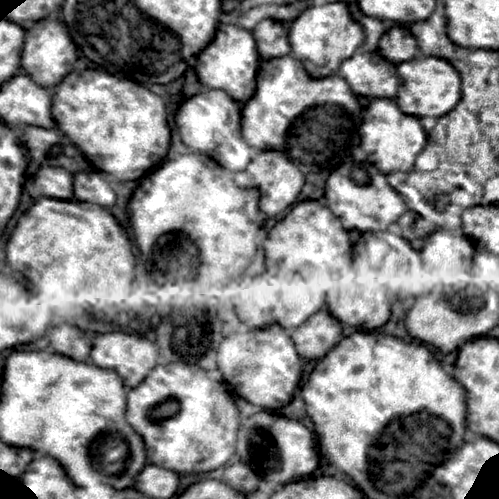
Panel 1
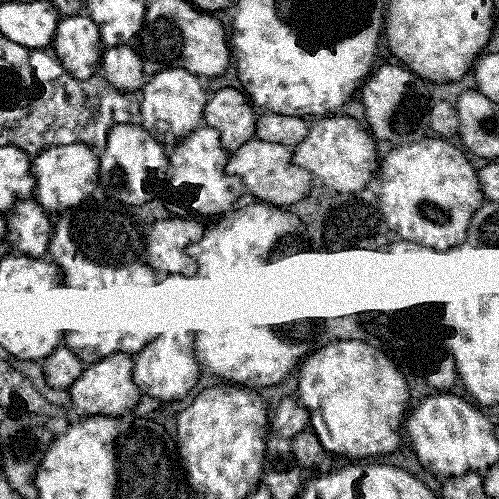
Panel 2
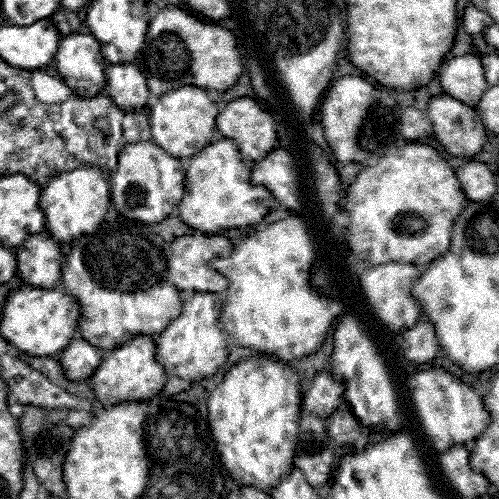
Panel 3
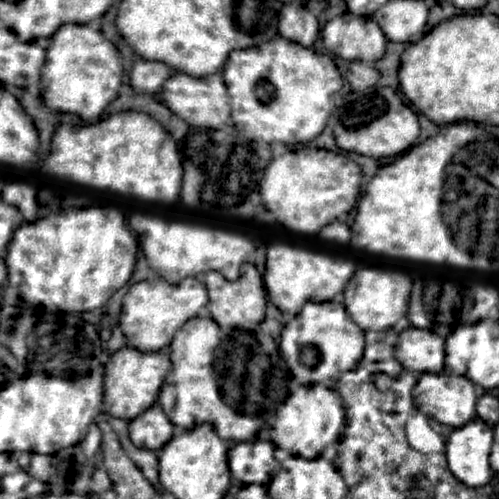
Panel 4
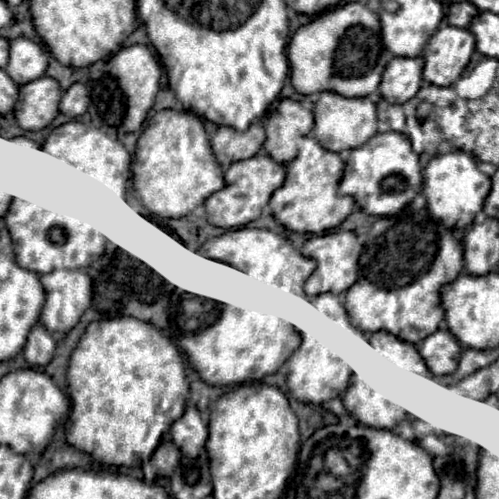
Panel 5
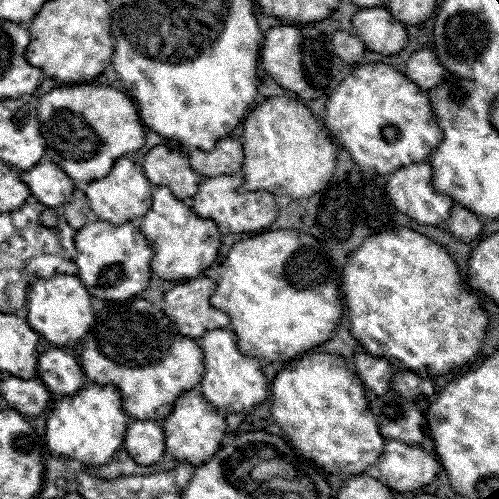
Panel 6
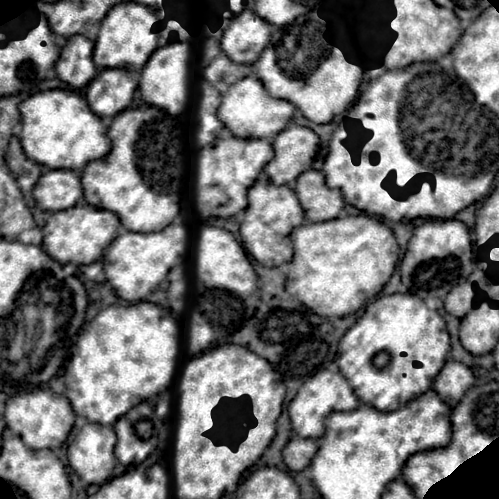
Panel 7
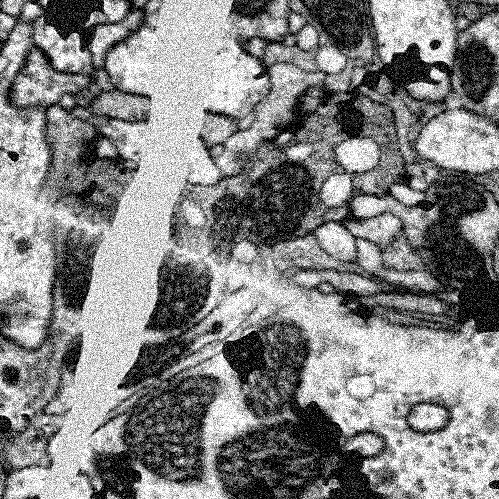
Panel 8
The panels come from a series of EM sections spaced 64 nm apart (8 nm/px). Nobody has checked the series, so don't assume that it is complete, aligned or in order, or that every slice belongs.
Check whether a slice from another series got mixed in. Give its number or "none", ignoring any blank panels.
8

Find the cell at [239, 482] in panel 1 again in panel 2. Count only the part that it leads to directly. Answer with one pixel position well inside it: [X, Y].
[444, 118]

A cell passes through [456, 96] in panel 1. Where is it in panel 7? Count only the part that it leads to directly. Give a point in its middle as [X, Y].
[128, 39]

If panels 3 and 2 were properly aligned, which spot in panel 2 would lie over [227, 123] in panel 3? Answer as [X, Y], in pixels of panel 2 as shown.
[212, 112]

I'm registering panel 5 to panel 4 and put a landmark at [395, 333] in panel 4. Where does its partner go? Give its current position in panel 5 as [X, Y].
[382, 102]

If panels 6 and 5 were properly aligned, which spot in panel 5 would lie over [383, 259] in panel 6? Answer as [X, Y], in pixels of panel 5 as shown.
[125, 340]

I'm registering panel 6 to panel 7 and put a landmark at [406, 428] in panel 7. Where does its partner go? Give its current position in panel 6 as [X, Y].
[461, 123]

